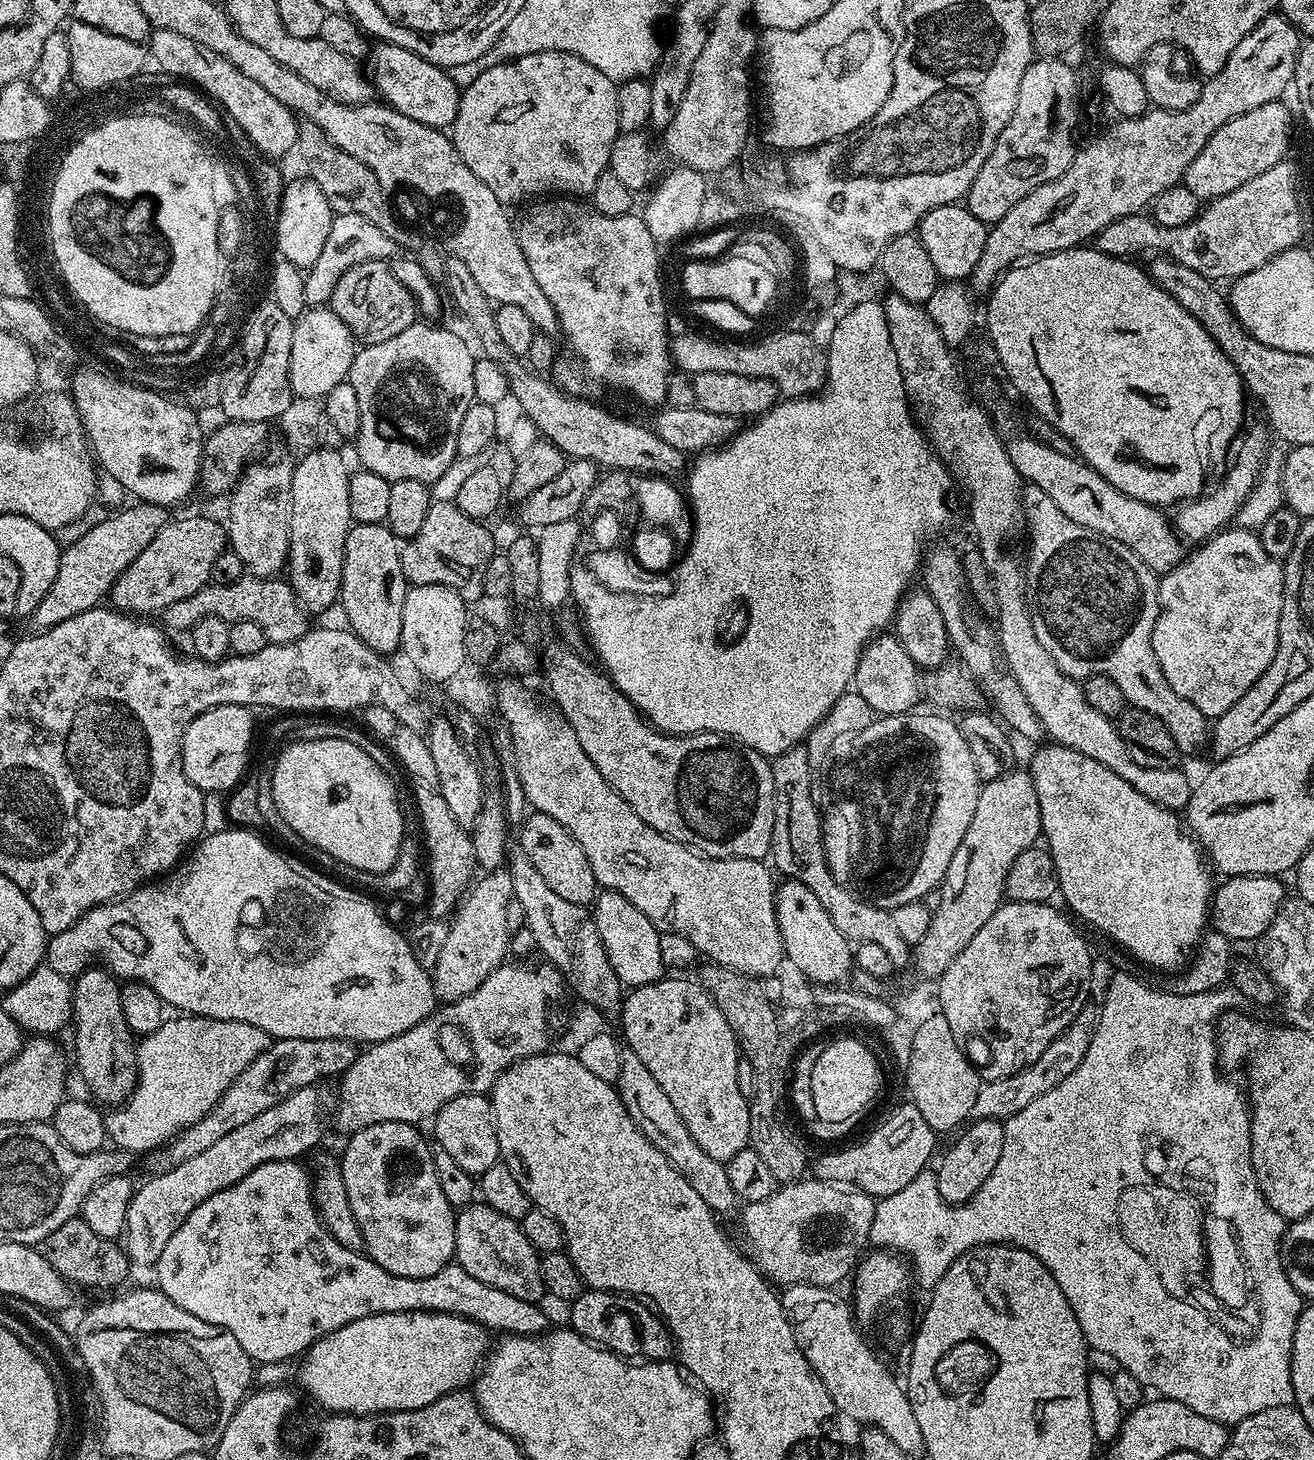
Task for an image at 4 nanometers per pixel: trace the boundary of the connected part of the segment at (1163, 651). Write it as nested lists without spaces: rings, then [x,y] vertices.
[[[1244,528],[1221,530],[1197,548],[1200,549],[1184,563],[1159,577],[1160,613],[1154,622],[1152,645],[1170,687],[1182,694],[1186,702],[1194,702],[1204,716],[1215,718],[1226,714],[1262,678],[1274,658],[1284,601],[1284,570],[1281,561],[1262,550],[1259,535]]]

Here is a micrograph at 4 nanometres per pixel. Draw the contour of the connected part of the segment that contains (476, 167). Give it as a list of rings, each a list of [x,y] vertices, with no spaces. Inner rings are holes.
[[[539,52],[538,54],[526,54],[517,60],[507,60],[505,64],[490,66],[486,74],[480,75],[477,80],[470,82],[470,86],[460,93],[460,105],[458,114],[450,126],[452,144],[458,150],[462,162],[494,190],[494,198],[498,198],[504,205],[512,206],[515,200],[523,196],[536,196],[532,198],[544,198],[549,194],[563,194],[568,198],[584,198],[594,190],[594,182],[598,182],[598,174],[609,171],[612,162],[612,147],[614,142],[622,135],[618,126],[618,84],[617,81],[606,78],[602,70],[594,70],[590,62],[578,58],[569,52]]]

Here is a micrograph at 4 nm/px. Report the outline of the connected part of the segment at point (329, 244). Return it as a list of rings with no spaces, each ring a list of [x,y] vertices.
[[[362,214],[333,215],[330,222],[330,234],[326,237],[325,245],[322,246],[322,254],[318,254],[318,262],[314,262],[314,266],[310,266],[304,272],[306,302],[309,306],[327,305],[332,299],[332,291],[338,282],[338,278],[342,278],[342,274],[346,274],[346,270],[350,270],[362,262],[370,262],[371,260],[391,261],[397,255],[397,252],[396,244],[390,238],[386,238],[386,234],[382,234],[382,230],[378,230],[378,226],[374,226],[374,222],[362,218]]]

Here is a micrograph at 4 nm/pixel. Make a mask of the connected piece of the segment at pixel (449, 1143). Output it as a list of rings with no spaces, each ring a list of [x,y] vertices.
[[[466,1094],[446,1102],[446,1106],[442,1106],[436,1113],[435,1124],[435,1143],[439,1151],[450,1154],[450,1158],[454,1158],[454,1162],[458,1162],[458,1166],[462,1166],[462,1170],[466,1170],[472,1177],[480,1177],[500,1160],[496,1119],[492,1101],[487,1095]]]

